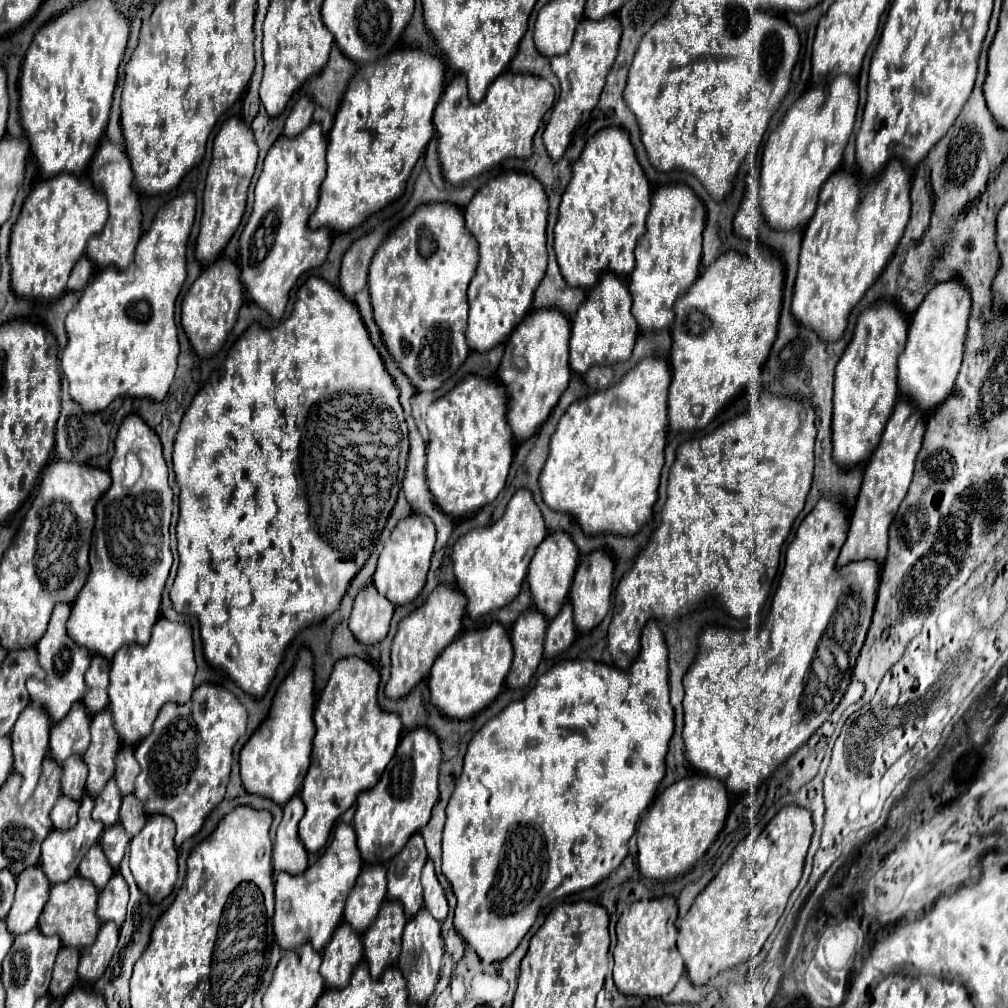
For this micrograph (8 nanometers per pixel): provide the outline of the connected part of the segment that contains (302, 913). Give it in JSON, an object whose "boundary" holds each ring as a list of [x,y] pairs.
{"boundary":[[[339,822],[333,832],[333,840],[325,848],[323,856],[309,866],[303,874],[277,874],[275,876],[275,944],[281,950],[299,950],[305,942],[311,942],[315,950],[323,950],[333,930],[343,920],[345,900],[355,886],[363,860],[355,844],[355,834],[349,824]]]}

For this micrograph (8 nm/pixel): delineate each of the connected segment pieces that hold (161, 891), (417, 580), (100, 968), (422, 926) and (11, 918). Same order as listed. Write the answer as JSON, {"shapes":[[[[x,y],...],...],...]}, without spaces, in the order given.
{"shapes":[[[[161,814],[149,816],[143,830],[131,838],[131,872],[135,876],[139,890],[147,894],[149,900],[155,904],[165,900],[177,882],[177,848],[173,844],[173,838],[173,820]]],[[[411,514],[403,520],[399,520],[389,542],[385,544],[383,552],[379,554],[377,570],[375,570],[375,576],[373,576],[375,588],[385,598],[389,598],[395,606],[413,602],[425,586],[431,556],[433,556],[433,546],[435,546],[435,526],[429,518],[425,518],[421,514]]],[[[105,922],[101,924],[101,930],[93,946],[81,950],[81,962],[79,962],[77,974],[83,982],[95,982],[103,976],[105,968],[113,958],[113,952],[117,946],[117,934],[119,934],[117,926],[113,926],[113,922]]],[[[421,908],[403,930],[403,948],[399,954],[399,970],[407,980],[409,1000],[415,1004],[425,1004],[427,998],[433,994],[435,984],[439,980],[441,970],[441,956],[443,956],[443,938],[441,938],[441,922],[437,922],[425,908]]],[[[31,866],[17,876],[13,908],[7,916],[7,928],[13,936],[25,934],[37,926],[37,918],[49,896],[49,880],[39,866]]]]}

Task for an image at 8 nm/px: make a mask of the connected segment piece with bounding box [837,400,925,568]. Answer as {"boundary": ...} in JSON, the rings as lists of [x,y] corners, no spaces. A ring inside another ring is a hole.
{"boundary":[[[899,400],[885,426],[885,432],[883,432],[883,438],[881,438],[877,450],[873,452],[871,460],[865,466],[861,492],[859,492],[857,504],[851,514],[847,540],[837,558],[837,568],[845,566],[849,562],[867,560],[867,558],[883,564],[883,560],[887,556],[889,526],[899,510],[899,504],[903,502],[903,498],[909,490],[913,468],[915,468],[915,458],[921,450],[923,434],[925,434],[923,412],[917,410],[917,406],[913,406],[909,400]]]}

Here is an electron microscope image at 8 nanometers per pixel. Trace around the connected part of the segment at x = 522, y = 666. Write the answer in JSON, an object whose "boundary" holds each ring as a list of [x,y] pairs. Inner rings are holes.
{"boundary":[[[529,608],[521,614],[511,630],[511,642],[515,648],[513,664],[507,674],[509,688],[523,688],[533,678],[541,658],[545,644],[545,626],[547,620],[535,608]]]}

